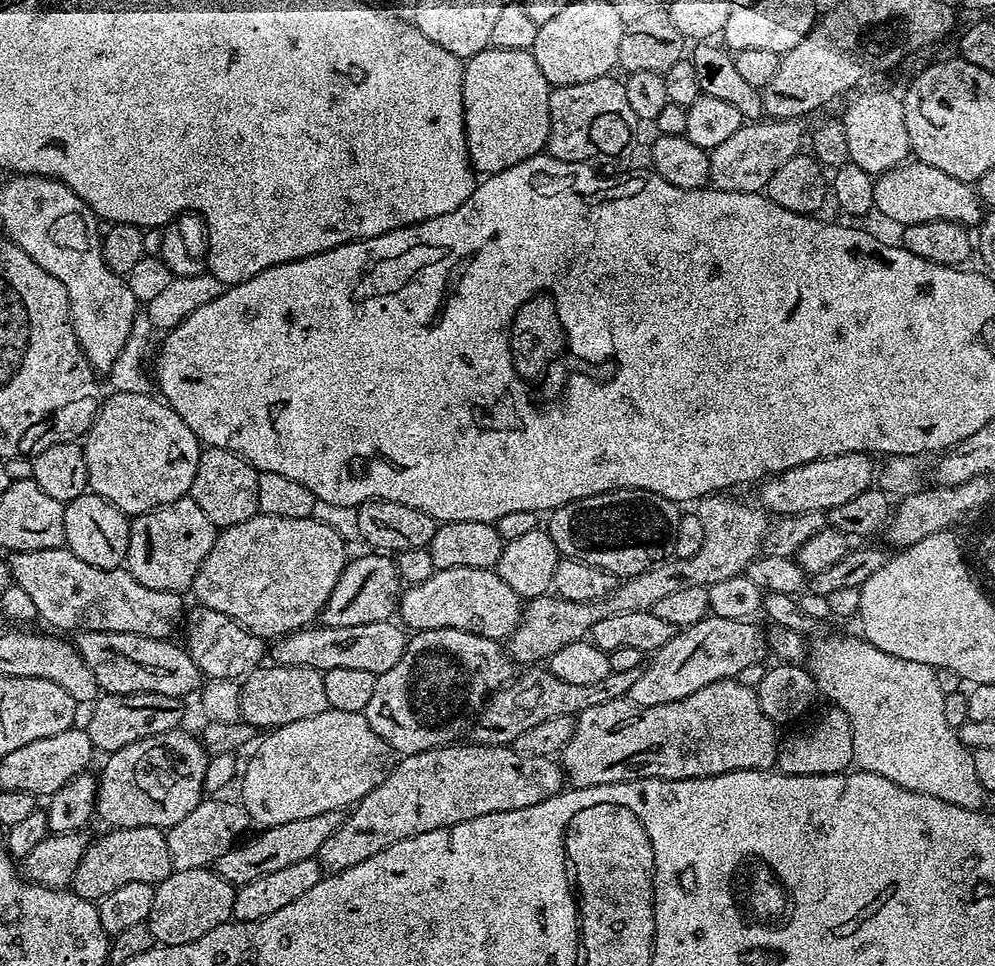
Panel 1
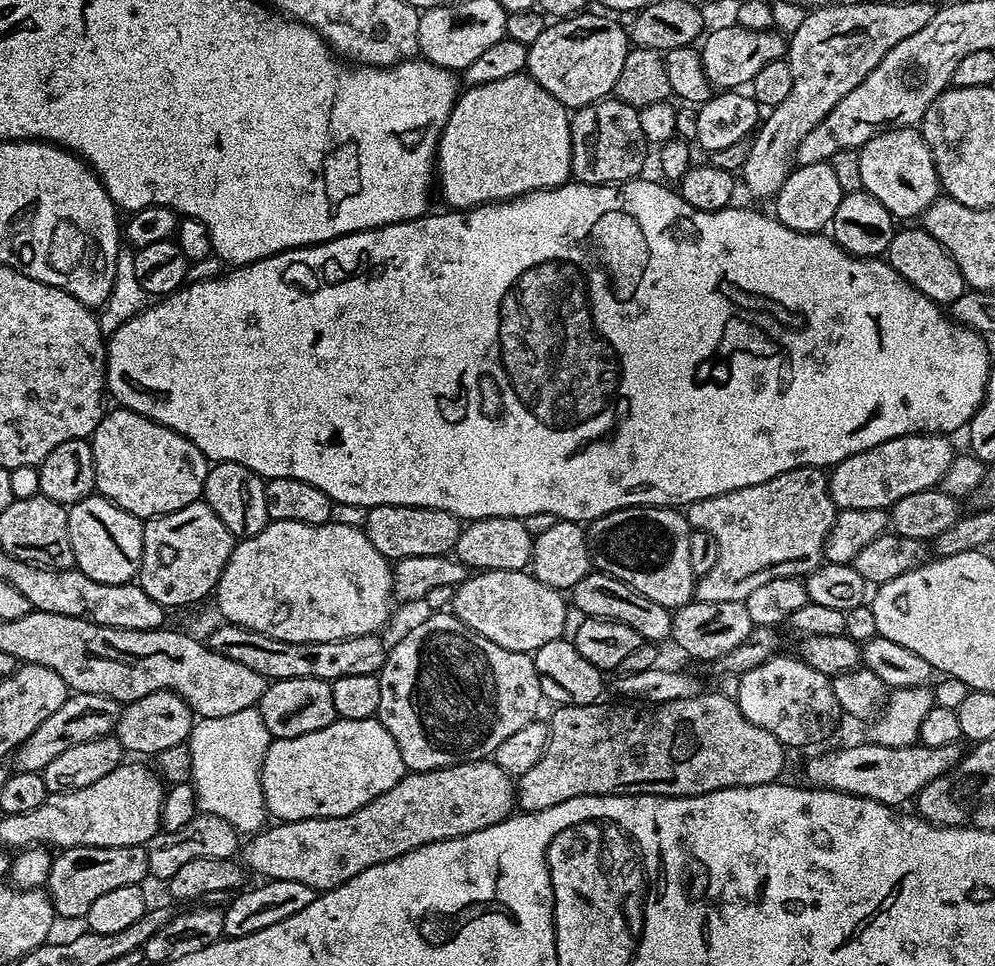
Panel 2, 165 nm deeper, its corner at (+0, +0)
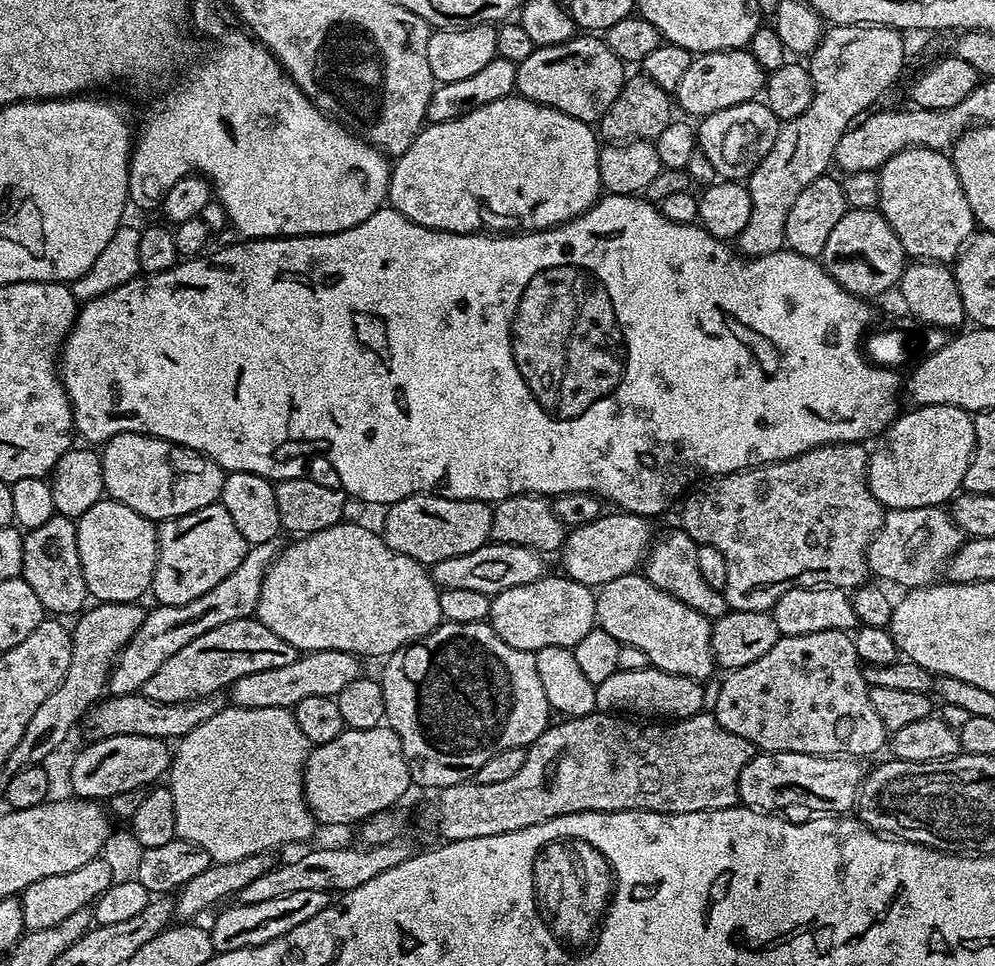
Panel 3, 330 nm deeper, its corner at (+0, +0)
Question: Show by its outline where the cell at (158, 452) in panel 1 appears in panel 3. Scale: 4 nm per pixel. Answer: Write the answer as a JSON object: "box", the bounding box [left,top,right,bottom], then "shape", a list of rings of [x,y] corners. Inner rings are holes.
{"box":[100,432,226,522],"shape":[[[119,432],[114,438],[104,441],[100,461],[105,493],[111,499],[122,502],[122,506],[130,506],[130,510],[142,514],[153,522],[173,520],[194,510],[202,510],[202,506],[217,503],[222,494],[226,475],[223,468],[219,468],[210,457],[202,455],[201,452],[196,452],[192,448],[183,448],[181,444],[157,436],[137,432]]]}

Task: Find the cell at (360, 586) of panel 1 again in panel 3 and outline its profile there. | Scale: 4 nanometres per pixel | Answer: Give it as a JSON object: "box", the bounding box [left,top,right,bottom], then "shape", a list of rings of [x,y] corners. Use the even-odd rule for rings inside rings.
{"box":[430,542,546,597],"shape":[[[489,542],[470,554],[458,554],[458,558],[446,558],[431,565],[430,575],[441,590],[482,590],[482,594],[494,597],[502,590],[539,580],[546,572],[544,560],[545,557],[534,548]]]}

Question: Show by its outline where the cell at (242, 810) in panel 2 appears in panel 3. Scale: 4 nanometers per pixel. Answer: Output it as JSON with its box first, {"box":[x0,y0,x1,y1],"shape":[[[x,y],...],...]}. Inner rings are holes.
{"box":[166,706,318,864],"shape":[[[225,706],[221,712],[214,714],[214,718],[206,718],[206,722],[202,722],[202,726],[194,726],[194,730],[190,730],[190,734],[181,736],[172,752],[172,763],[166,780],[173,794],[176,836],[187,843],[196,844],[204,851],[208,851],[210,860],[217,864],[236,862],[242,858],[250,858],[250,854],[258,854],[259,852],[268,854],[273,851],[271,848],[280,848],[283,844],[296,844],[299,840],[310,839],[312,831],[318,828],[318,821],[312,815],[304,797],[304,767],[308,761],[309,751],[308,739],[296,721],[295,711],[286,708]]]}

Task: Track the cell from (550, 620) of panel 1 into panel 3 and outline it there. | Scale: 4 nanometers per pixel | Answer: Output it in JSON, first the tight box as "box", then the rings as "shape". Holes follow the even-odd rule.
{"box":[683,442,885,612],"shape":[[[860,442],[854,444],[823,444],[817,448],[812,448],[809,452],[798,454],[789,460],[779,460],[773,464],[763,464],[757,468],[747,468],[741,472],[731,472],[725,476],[713,476],[705,479],[703,483],[696,486],[701,486],[701,488],[693,487],[683,497],[683,500],[685,499],[684,520],[688,524],[692,524],[693,529],[691,528],[691,531],[698,537],[699,543],[709,544],[718,550],[722,550],[722,558],[726,558],[726,582],[722,591],[727,607],[731,611],[767,612],[775,606],[776,599],[791,588],[843,588],[845,590],[856,590],[865,583],[868,542],[880,529],[885,514],[885,509],[873,498],[872,492],[868,489],[866,479],[868,474],[868,454],[869,449]]]}

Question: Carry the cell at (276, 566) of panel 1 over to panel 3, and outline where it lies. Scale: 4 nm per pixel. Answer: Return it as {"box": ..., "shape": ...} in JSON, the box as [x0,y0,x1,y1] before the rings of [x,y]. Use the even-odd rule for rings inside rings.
{"box":[254,522,442,658],"shape":[[[341,522],[293,540],[269,566],[254,616],[301,653],[342,650],[361,658],[387,658],[399,648],[429,636],[442,623],[441,589],[433,582],[429,569],[414,558],[406,558],[406,554],[398,554],[398,550],[390,550],[381,533]]]}

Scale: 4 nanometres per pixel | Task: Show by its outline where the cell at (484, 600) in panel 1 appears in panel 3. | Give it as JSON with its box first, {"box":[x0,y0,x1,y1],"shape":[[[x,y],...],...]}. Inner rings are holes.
{"box":[490,574,597,654],"shape":[[[545,574],[526,586],[514,586],[492,597],[490,623],[504,642],[523,652],[535,654],[546,646],[573,649],[597,627],[596,592],[563,574]]]}

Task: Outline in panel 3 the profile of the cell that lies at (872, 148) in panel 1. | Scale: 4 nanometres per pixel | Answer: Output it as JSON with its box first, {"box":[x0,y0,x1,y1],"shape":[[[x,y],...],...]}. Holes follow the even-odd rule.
{"box":[878,148,977,262],"shape":[[[907,148],[893,156],[878,170],[880,177],[880,203],[878,211],[888,225],[901,248],[909,257],[920,262],[952,262],[960,255],[961,248],[977,227],[972,217],[970,202],[958,182],[958,174],[952,165],[951,155],[934,148]]]}

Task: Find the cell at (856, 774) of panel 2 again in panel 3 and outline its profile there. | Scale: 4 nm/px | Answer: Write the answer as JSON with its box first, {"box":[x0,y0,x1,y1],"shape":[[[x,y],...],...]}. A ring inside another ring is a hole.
{"box":[736,752,866,814],"shape":[[[760,752],[740,772],[736,780],[736,794],[739,803],[755,812],[779,813],[780,808],[797,804],[800,808],[809,808],[812,814],[844,814],[856,803],[856,789],[866,775],[859,759],[851,756],[815,756],[814,754],[790,754],[789,752]]]}

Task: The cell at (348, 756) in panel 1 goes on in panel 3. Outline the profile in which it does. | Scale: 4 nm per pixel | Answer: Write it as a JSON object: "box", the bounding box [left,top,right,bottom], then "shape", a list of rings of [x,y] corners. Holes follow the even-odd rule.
{"box":[304,726,411,825],"shape":[[[387,726],[370,730],[349,728],[330,742],[315,745],[304,767],[304,797],[321,825],[359,825],[368,817],[399,805],[396,803],[411,784],[402,742],[396,731]]]}

